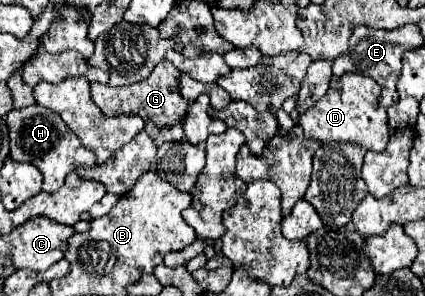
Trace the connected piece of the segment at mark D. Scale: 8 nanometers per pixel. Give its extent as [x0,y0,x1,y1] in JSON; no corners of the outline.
[300,73,388,151]

